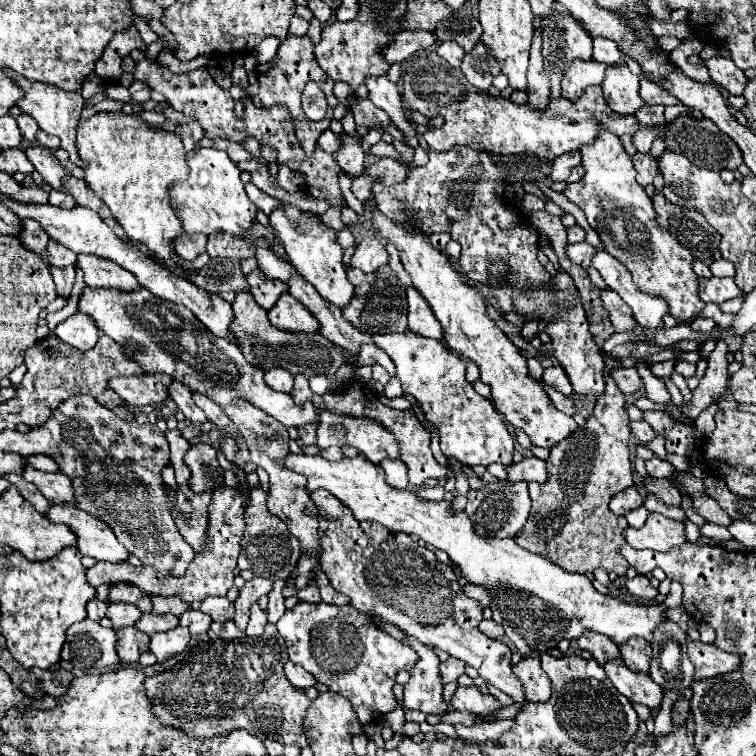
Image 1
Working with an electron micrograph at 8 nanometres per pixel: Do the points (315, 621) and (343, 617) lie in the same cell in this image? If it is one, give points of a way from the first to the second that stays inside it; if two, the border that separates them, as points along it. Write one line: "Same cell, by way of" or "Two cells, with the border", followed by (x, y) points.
Same cell, by way of (338, 619)

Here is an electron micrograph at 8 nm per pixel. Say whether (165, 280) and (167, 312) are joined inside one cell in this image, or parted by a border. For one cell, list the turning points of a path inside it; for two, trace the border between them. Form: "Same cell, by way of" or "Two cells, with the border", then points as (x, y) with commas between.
Two cells, with the border (141, 287), (146, 288), (146, 290), (149, 290), (162, 300), (187, 306), (192, 311), (192, 314), (214, 336), (225, 338), (232, 344), (237, 344)

